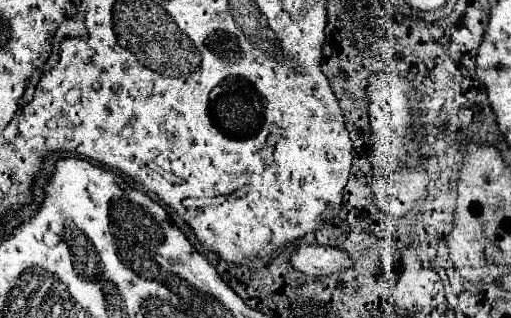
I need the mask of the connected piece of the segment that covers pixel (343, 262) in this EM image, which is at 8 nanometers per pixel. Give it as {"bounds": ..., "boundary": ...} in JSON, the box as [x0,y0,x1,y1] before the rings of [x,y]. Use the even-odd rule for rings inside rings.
{"bounds":[289,245,351,275],"boundary":[[[299,245],[289,259],[291,267],[295,267],[301,273],[309,275],[329,275],[343,271],[351,265],[349,255],[335,247],[323,247],[323,245]]]}

